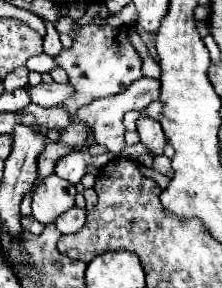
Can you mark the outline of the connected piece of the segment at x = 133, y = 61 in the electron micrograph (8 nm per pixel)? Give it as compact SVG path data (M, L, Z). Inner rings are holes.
M98 19L94 25L82 27L82 31L74 37L74 45L70 49L62 51L56 57L56 63L62 69L66 69L66 73L70 75L70 85L74 85L74 89L76 89L76 97L72 97L72 101L66 101L62 105L70 113L74 113L80 105L90 103L92 99L116 95L116 93L128 89L128 85L132 85L132 81L142 77L142 71L140 71L142 63L140 63L138 53L134 51L134 47L130 45L130 41L126 37L126 29L124 27L110 29L110 27L106 27L104 19Z

